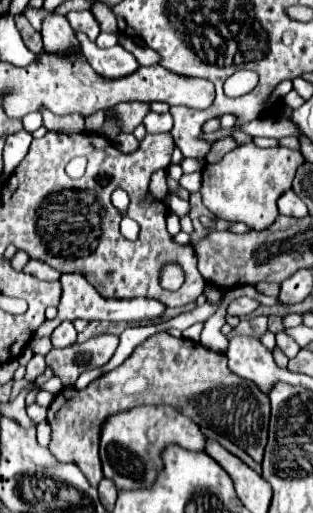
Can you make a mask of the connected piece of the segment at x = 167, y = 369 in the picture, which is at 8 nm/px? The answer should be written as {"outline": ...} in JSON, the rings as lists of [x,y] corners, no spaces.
{"outline":[[[166,332],[144,340],[118,368],[92,380],[84,390],[66,386],[58,392],[48,406],[48,424],[52,426],[52,442],[48,448],[58,460],[70,460],[82,468],[84,476],[96,488],[104,478],[98,456],[102,422],[112,414],[144,404],[170,404],[190,416],[198,426],[206,426],[232,440],[250,454],[254,462],[262,462],[270,420],[268,394],[252,380],[234,376],[224,354],[212,352],[186,338],[174,338]]]}

